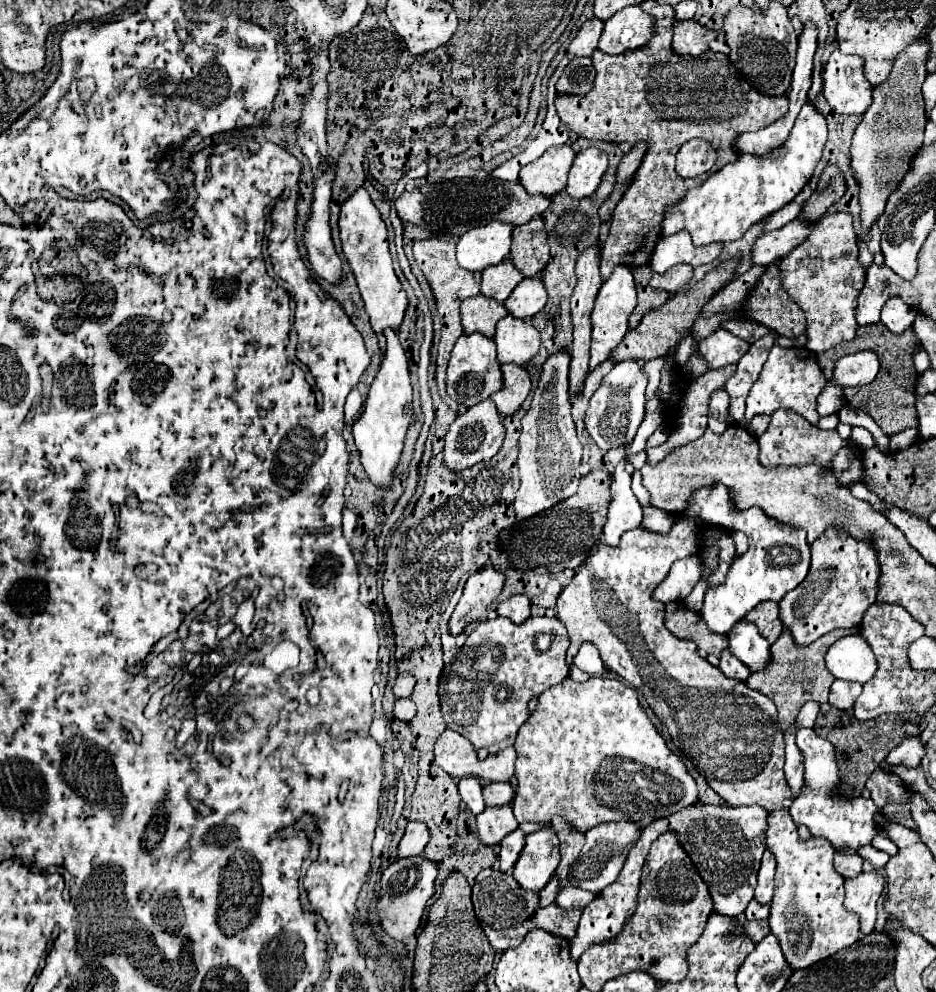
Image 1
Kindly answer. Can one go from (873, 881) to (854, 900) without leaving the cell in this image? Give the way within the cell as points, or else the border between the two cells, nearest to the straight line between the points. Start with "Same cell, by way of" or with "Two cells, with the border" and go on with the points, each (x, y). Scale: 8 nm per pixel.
Same cell, by way of (862, 892)

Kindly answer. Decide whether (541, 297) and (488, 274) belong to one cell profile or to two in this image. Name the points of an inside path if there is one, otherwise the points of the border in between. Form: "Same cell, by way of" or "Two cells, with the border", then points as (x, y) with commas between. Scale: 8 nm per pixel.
Two cells, with the border (504, 303), (513, 292), (513, 289), (524, 278)

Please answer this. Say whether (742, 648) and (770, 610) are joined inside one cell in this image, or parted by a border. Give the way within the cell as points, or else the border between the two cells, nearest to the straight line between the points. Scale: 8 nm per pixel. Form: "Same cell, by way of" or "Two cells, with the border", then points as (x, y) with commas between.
Two cells, with the border (742, 620), (744, 620), (744, 622), (754, 623), (754, 626), (757, 626), (759, 633), (771, 644)

